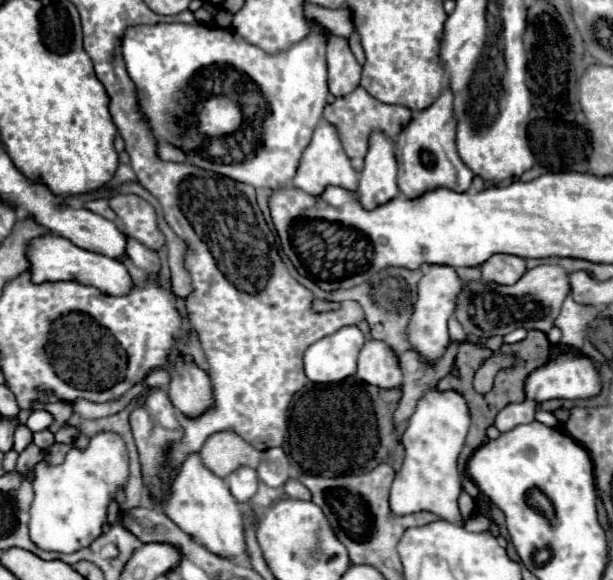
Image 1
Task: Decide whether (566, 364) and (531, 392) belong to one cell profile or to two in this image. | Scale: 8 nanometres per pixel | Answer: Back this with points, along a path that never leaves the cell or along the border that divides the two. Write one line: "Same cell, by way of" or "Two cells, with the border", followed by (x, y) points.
Same cell, by way of (533, 385)

